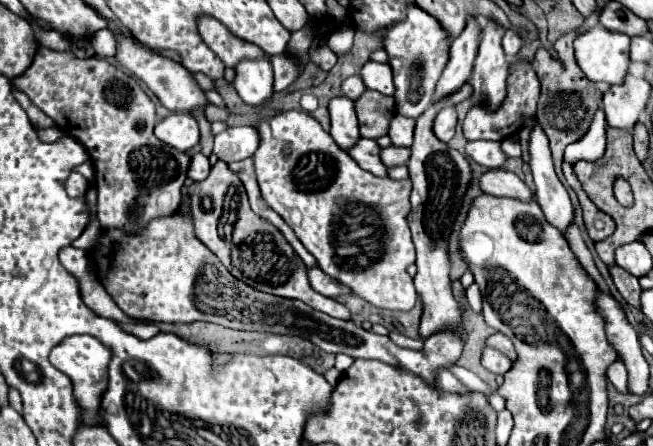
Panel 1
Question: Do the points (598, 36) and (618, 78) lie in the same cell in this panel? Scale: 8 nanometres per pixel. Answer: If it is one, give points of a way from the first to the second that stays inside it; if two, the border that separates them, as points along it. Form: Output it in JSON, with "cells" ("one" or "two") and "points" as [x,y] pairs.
{"cells":"one","points":[[604,70]]}

